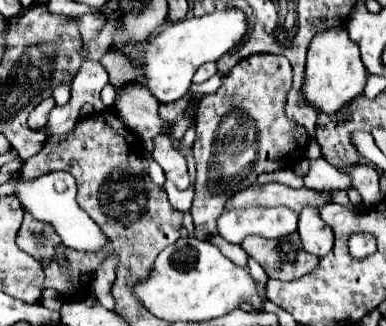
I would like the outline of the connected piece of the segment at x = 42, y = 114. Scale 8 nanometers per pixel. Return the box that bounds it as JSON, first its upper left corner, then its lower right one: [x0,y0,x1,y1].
[28,97,56,130]

